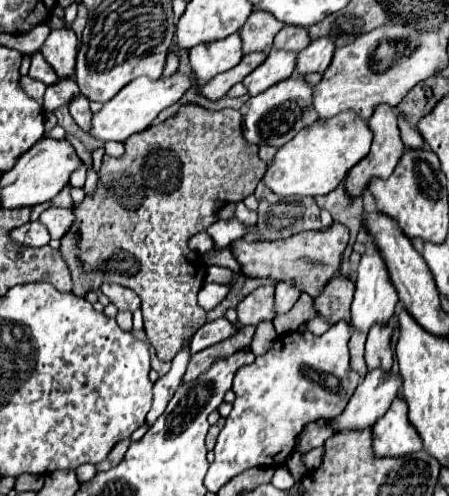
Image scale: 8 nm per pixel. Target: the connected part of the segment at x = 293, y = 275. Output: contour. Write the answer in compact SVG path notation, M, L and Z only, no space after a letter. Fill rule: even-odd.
M333 223L325 231L315 231L315 233L299 233L291 239L279 239L279 241L233 241L231 243L231 253L235 255L241 273L245 277L263 277L263 279L277 279L285 281L291 279L301 291L311 295L313 299L319 297L327 281L335 277L341 269L341 257L349 241L349 231Z

